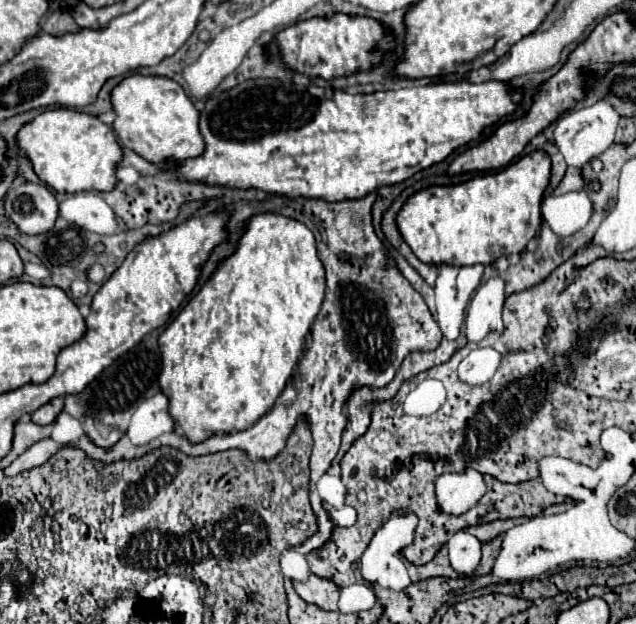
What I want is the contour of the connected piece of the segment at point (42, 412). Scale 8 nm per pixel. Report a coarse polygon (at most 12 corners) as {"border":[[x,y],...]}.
{"border":[[54,398],[32,414],[36,424],[52,424],[64,408],[62,398]]}

